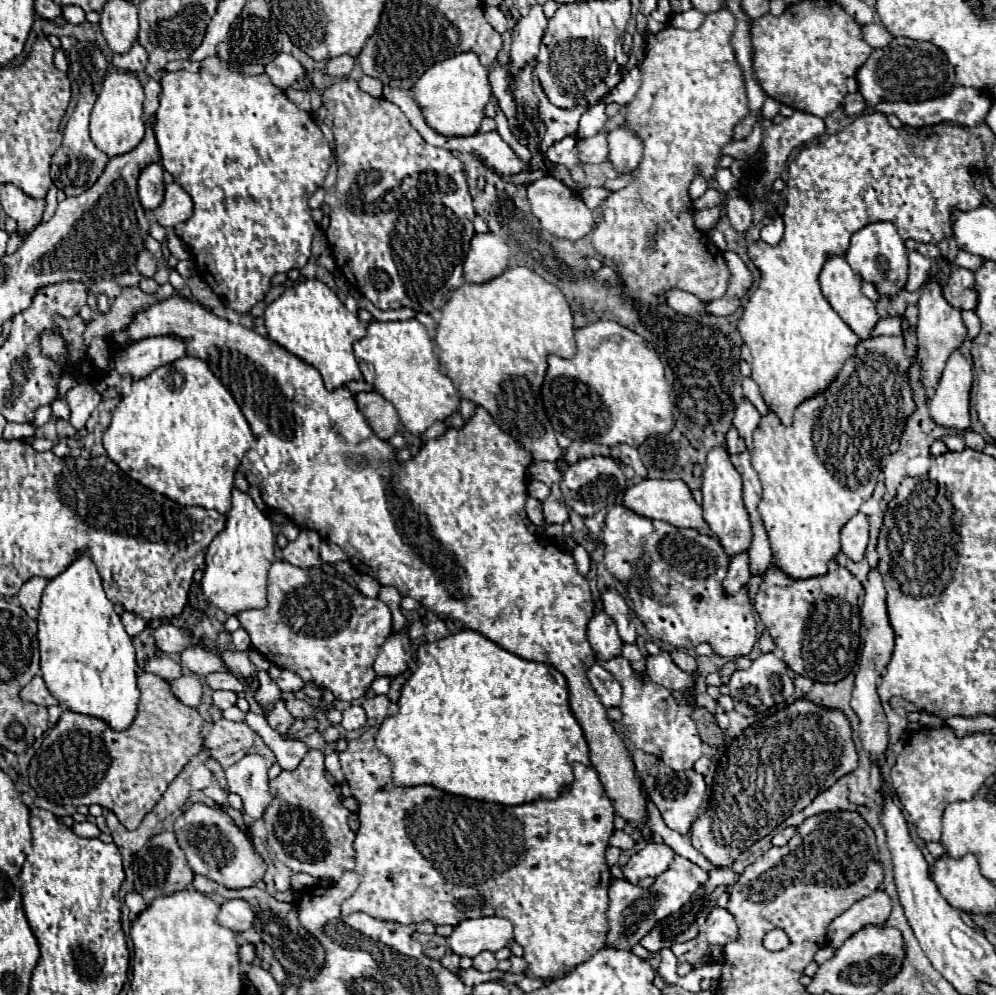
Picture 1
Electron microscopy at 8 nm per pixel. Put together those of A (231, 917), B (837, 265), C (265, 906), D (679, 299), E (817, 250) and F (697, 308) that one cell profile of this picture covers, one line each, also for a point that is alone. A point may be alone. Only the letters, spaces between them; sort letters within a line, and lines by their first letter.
A
B
C
D F
E

